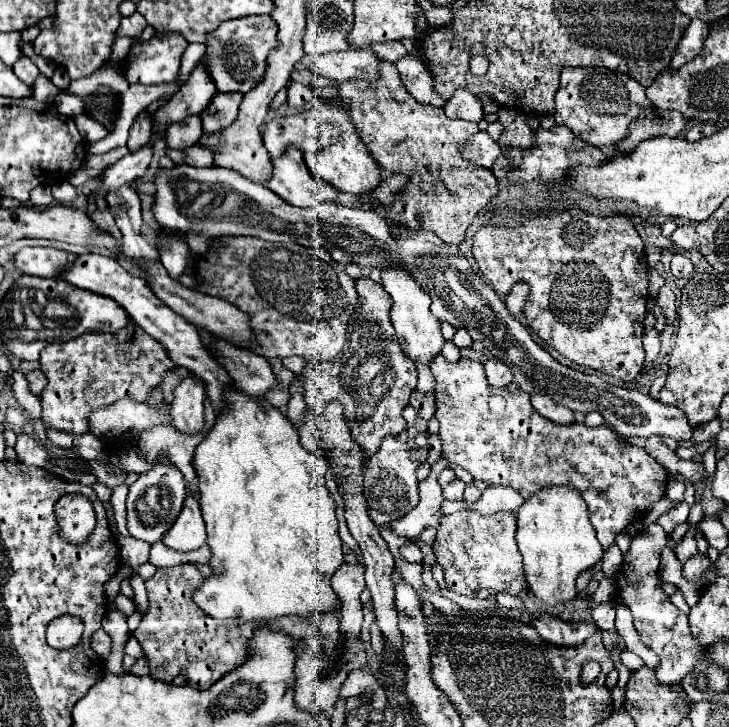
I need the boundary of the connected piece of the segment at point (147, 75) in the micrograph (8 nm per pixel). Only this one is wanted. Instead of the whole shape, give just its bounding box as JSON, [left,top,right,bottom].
[124,35,188,85]

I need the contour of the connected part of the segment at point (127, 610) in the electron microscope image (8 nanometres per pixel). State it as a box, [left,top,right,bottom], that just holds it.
[114,593,134,617]

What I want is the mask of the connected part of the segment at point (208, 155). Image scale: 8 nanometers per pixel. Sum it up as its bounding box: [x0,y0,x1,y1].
[184,143,214,167]

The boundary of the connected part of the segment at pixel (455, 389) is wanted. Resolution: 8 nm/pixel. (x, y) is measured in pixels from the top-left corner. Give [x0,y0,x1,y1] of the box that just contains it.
[430,355,668,551]

